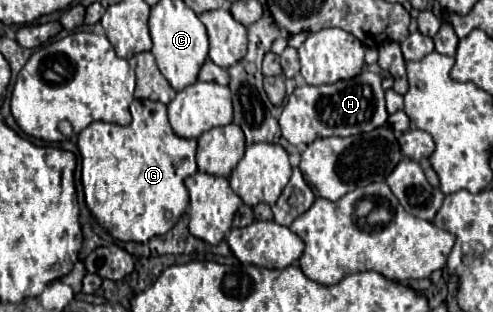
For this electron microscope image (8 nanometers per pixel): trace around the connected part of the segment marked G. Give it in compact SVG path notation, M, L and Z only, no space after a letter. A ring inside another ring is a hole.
M136 99L132 103L132 123L126 127L102 121L90 123L78 135L78 151L82 157L82 187L86 205L114 239L144 243L154 235L164 235L188 207L188 189L184 187L184 179L198 171L194 159L196 139L182 139L172 131L164 103Z

